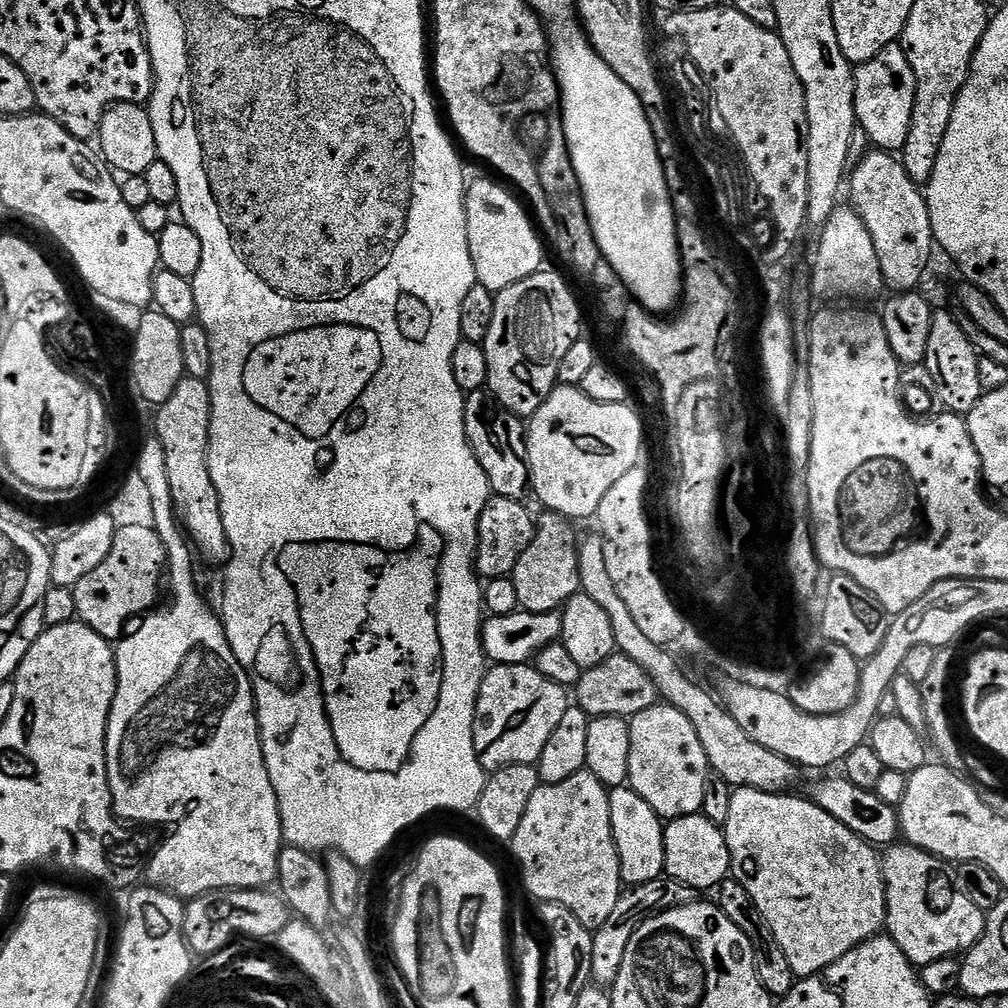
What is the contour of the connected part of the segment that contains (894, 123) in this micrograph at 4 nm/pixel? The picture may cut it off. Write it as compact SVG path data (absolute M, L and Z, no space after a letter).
M899 43L886 46L886 50L874 54L874 58L866 63L855 65L854 71L854 106L858 127L866 132L869 141L877 149L899 153L906 146L906 138L910 135L916 93L914 70L910 70L910 62L903 48Z

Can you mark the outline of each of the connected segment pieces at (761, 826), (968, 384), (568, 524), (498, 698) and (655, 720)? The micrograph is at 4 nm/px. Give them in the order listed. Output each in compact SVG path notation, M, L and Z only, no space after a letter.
M753 788L735 789L730 798L730 818L723 824L726 846L732 859L731 879L737 880L746 889L746 894L754 898L754 906L758 906L758 914L766 918L766 926L774 934L778 946L782 946L782 954L786 954L786 962L790 962L790 970L797 978L820 976L832 963L838 962L844 954L849 954L859 944L885 931L888 918L888 903L886 902L886 886L884 885L884 865L882 856L873 845L867 844L854 830L850 830L838 818L834 818L826 810L822 810L811 799L800 796L788 796L779 792L763 792Z
M933 311L930 326L930 346L926 346L924 365L934 374L934 382L938 382L938 394L941 405L949 413L967 414L985 394L979 378L981 355L971 344L971 340L963 333L960 320L948 312Z
M545 511L544 517L536 520L536 533L526 546L522 558L514 566L511 579L514 590L518 593L520 608L525 612L555 612L563 609L564 603L580 591L580 575L578 574L578 532L575 532L573 521L566 516L559 516L556 512Z
M531 663L492 664L482 678L474 714L474 750L485 773L515 764L536 764L550 734L570 707L570 696Z
M657 702L654 706L631 717L628 729L630 730L628 779L631 788L638 794L642 794L642 798L646 798L646 802L650 802L650 806L654 806L654 810L665 821L697 815L704 807L710 769L706 750L702 750L702 742L698 739L694 726L690 726L690 718L686 718L686 714L682 714L682 710L672 707L667 702Z

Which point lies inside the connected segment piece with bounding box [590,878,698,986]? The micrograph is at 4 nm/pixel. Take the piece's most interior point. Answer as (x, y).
(636, 905)

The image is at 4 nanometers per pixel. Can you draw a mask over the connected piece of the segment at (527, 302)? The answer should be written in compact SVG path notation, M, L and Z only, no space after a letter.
M548 271L535 272L530 278L522 278L522 282L514 282L514 286L495 293L494 322L490 322L490 334L486 334L483 343L488 367L487 391L492 391L503 411L521 418L531 418L558 387L558 366L562 366L562 358L582 336L580 304L571 286L558 273Z

